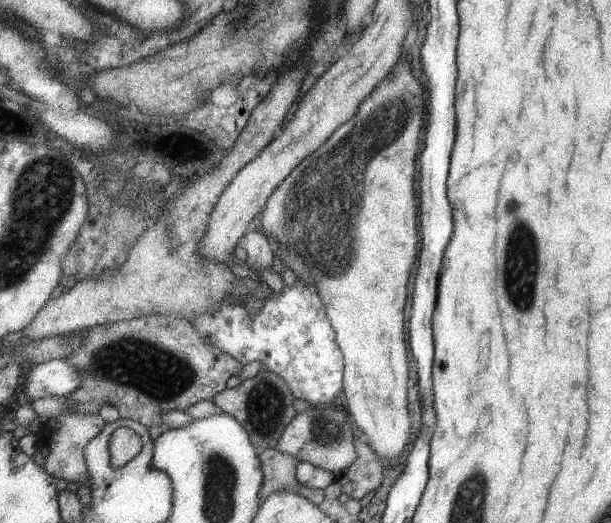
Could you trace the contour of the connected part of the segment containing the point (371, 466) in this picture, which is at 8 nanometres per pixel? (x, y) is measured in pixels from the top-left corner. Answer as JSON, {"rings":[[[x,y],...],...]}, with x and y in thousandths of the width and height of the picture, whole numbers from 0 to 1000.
{"rings":[[[583,841],[579,853],[583,853],[586,872],[566,899],[560,899],[553,906],[550,922],[556,925],[560,941],[570,952],[579,952],[589,960],[592,948],[599,948],[606,937],[615,937],[625,925],[622,918],[628,914],[625,910],[628,891],[625,891],[622,876],[615,872],[615,864],[602,849]]]}

